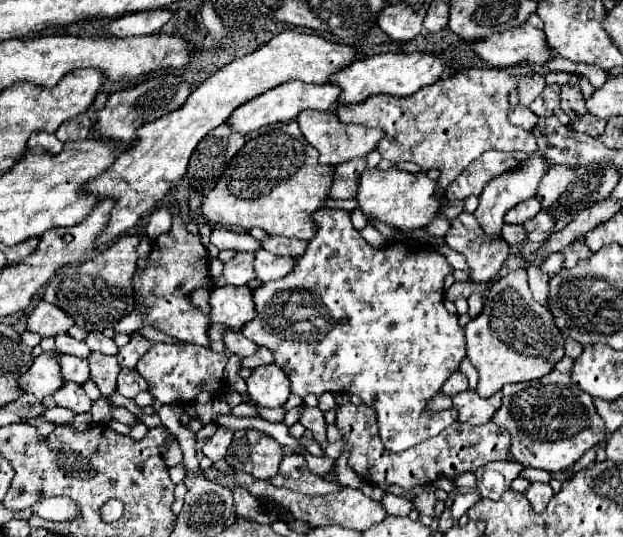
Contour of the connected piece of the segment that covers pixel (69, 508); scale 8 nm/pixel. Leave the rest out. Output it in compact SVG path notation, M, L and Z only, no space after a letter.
M53 497L37 502L30 509L21 511L23 519L29 519L33 513L49 521L73 520L78 515L77 504L68 497Z

